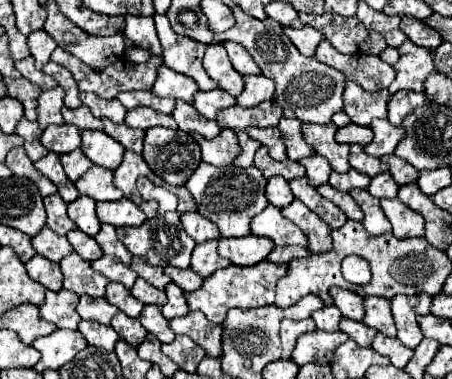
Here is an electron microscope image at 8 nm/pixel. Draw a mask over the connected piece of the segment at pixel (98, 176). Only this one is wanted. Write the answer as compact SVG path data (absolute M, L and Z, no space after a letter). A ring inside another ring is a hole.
M93 165L77 183L81 195L87 195L95 201L117 201L123 197L121 189L113 185L113 171L103 169L99 165Z

